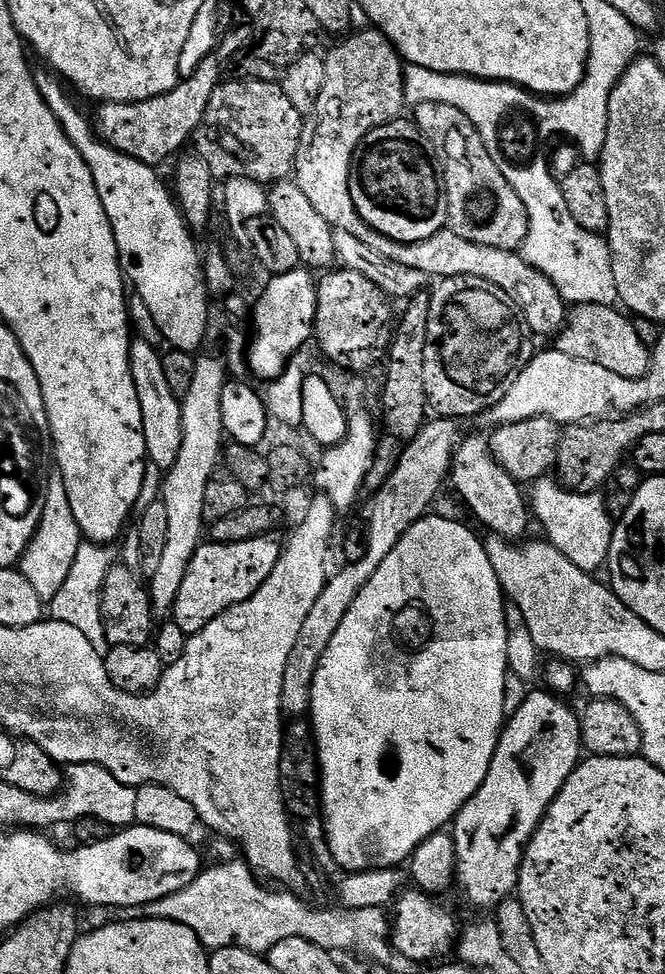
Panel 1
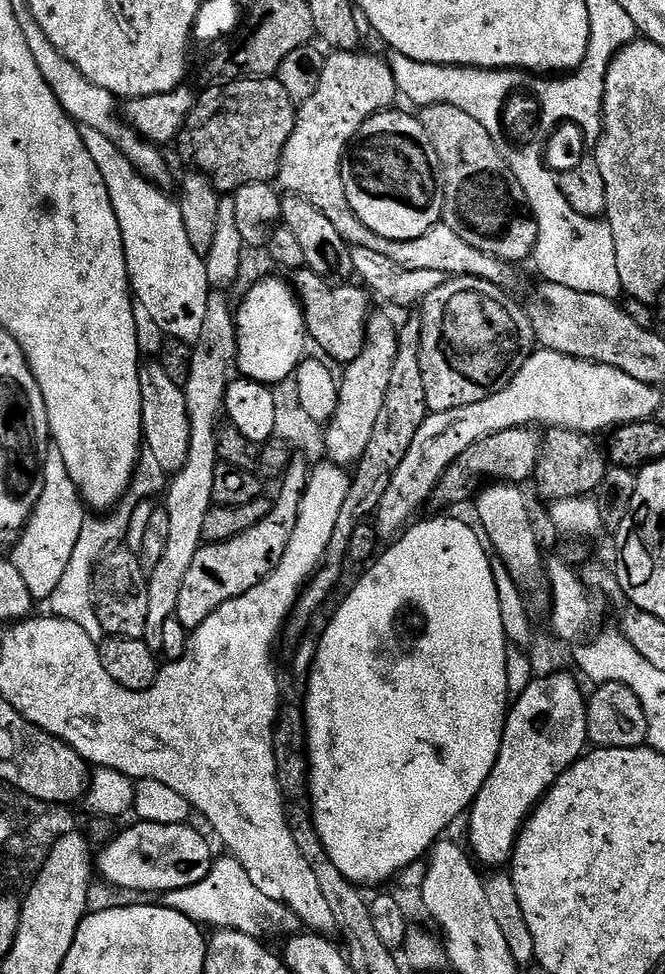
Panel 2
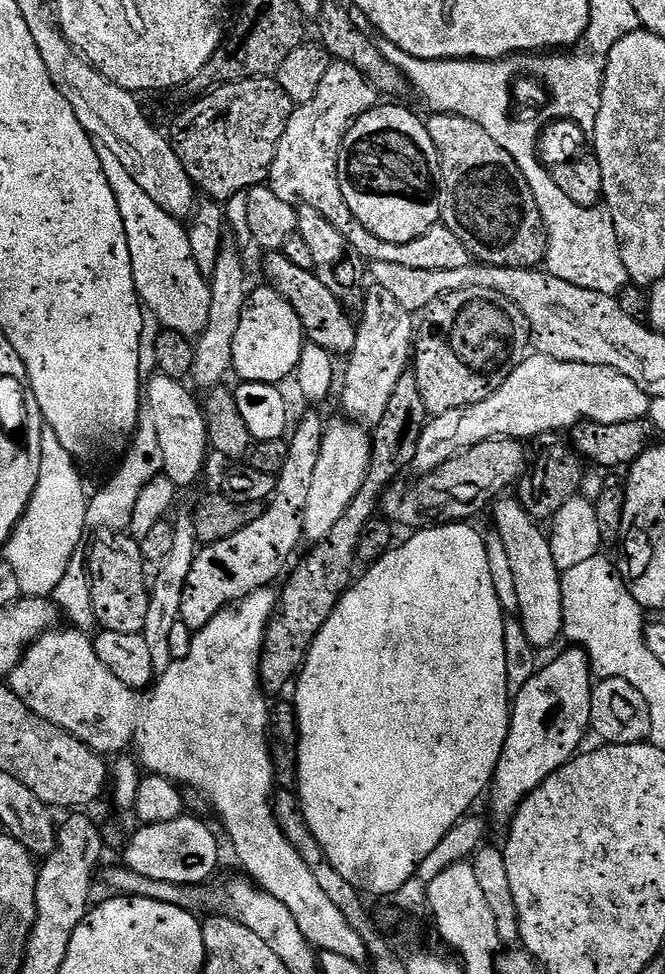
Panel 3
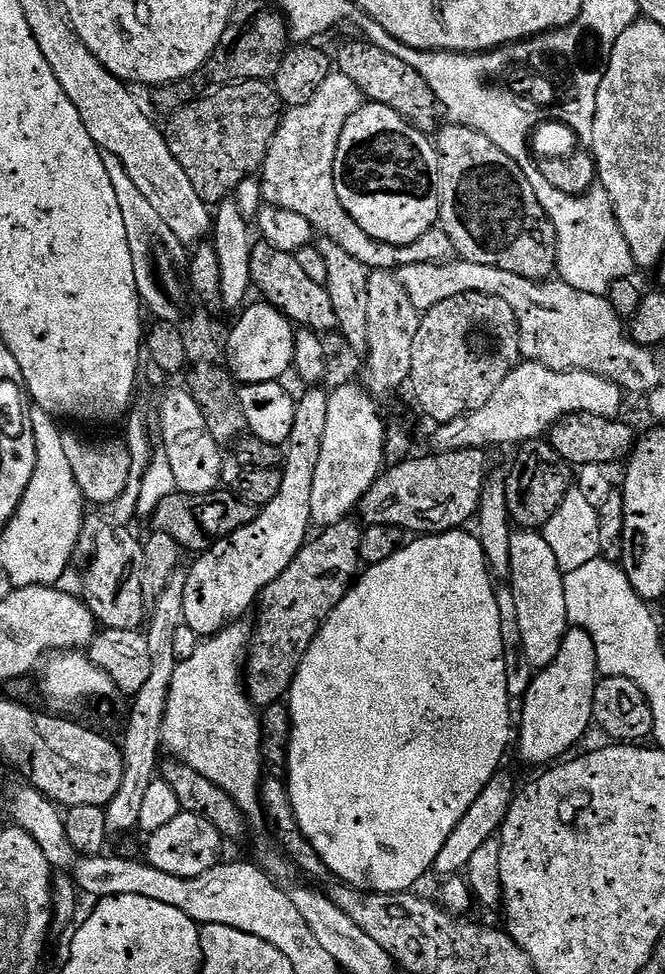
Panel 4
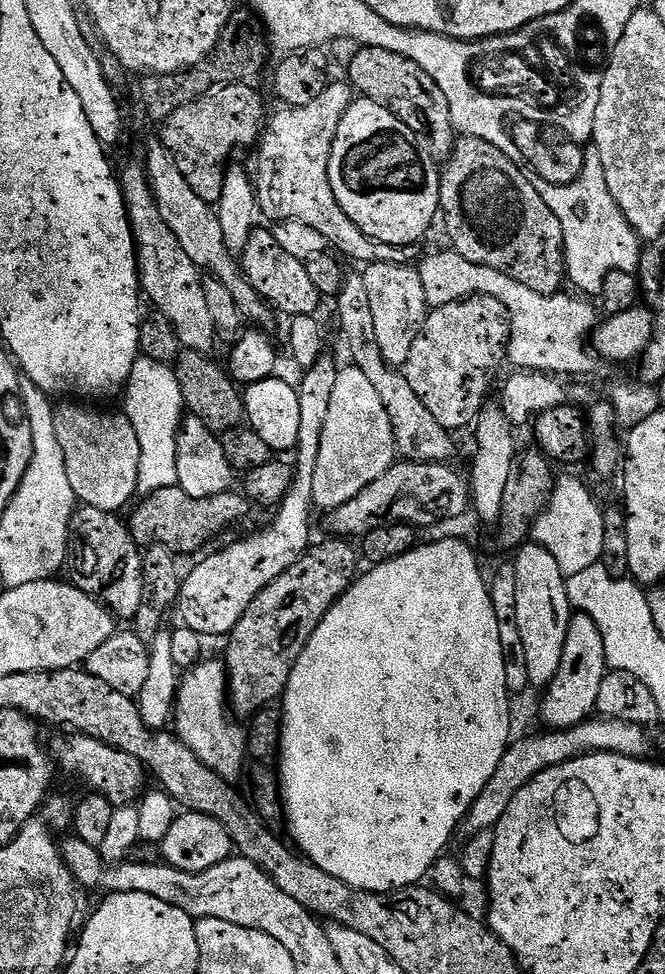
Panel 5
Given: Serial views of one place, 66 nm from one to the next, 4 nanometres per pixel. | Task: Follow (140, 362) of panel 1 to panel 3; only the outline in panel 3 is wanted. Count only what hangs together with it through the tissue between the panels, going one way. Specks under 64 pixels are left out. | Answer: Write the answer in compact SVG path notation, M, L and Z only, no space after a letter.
M155 375L146 384L146 403L154 418L159 448L162 450L163 475L174 482L177 489L188 488L204 472L204 451L209 451L204 409L198 400L188 393L187 383L169 376Z

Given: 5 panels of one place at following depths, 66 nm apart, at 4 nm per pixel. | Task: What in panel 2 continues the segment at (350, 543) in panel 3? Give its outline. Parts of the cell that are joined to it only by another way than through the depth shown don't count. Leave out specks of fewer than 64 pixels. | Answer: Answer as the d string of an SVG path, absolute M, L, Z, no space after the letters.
M412 314L412 317L404 324L402 322L398 334L398 353L395 355L393 369L390 372L390 381L386 388L386 394L383 395L382 409L378 413L374 430L370 434L370 442L366 442L366 450L362 454L362 458L356 461L354 465L356 473L354 471L351 473L352 485L346 494L346 502L342 502L342 510L338 513L338 522L334 526L334 538L328 547L326 563L317 568L312 575L312 579L304 585L300 593L300 599L297 600L296 607L292 610L290 628L293 628L296 632L302 631L311 622L312 615L319 610L320 604L327 602L328 595L332 592L332 587L340 580L340 567L346 564L350 534L354 534L354 530L358 530L358 526L365 523L375 513L377 506L382 502L382 494L386 494L386 486L390 486L390 478L394 474L394 470L398 470L398 465L402 462L402 458L406 458L406 450L410 450L410 442L414 442L414 434L418 434L419 427L422 426L429 415L426 390L422 377L420 316Z

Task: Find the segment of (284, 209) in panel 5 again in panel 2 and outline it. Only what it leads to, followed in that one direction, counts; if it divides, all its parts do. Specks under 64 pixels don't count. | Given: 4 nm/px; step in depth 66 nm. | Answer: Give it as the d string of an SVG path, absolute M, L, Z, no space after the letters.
M336 50L331 53L332 56L329 55L325 59L322 82L318 82L318 90L314 90L314 94L310 94L310 98L297 107L294 134L290 134L290 142L286 142L286 150L280 159L279 187L285 193L301 196L303 200L309 200L311 204L318 206L318 210L322 210L322 214L326 214L326 218L330 218L330 222L334 222L338 234L342 234L342 238L348 245L374 250L374 253L382 254L382 258L390 258L391 261L399 264L405 270L414 268L438 270L448 278L477 276L480 280L489 280L501 286L508 286L508 283L516 276L515 270L512 269L515 267L507 259L478 250L470 242L458 238L458 234L454 234L454 230L450 230L450 226L446 223L436 224L426 234L422 234L422 238L387 240L374 234L374 230L367 228L358 218L358 214L354 214L354 210L346 198L346 186L342 186L344 153L369 118L378 115L379 112L391 109L395 105L392 103L398 100L394 74L387 59L383 55L381 57L363 56L362 53L363 51L360 50L354 52Z

